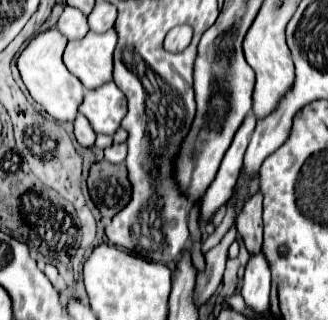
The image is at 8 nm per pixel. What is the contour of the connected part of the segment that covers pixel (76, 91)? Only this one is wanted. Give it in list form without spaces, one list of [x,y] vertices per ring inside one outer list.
[[[43,29],[31,37],[27,47],[17,55],[17,69],[19,75],[29,89],[31,97],[55,119],[59,121],[73,121],[79,113],[79,105],[83,101],[85,89],[77,77],[73,77],[67,67],[63,65],[63,49],[67,39],[59,35],[57,29]]]

